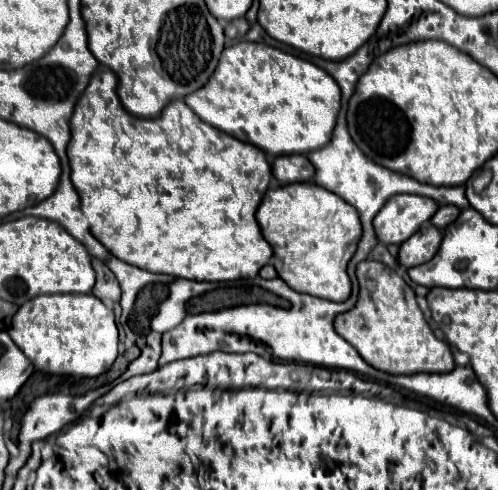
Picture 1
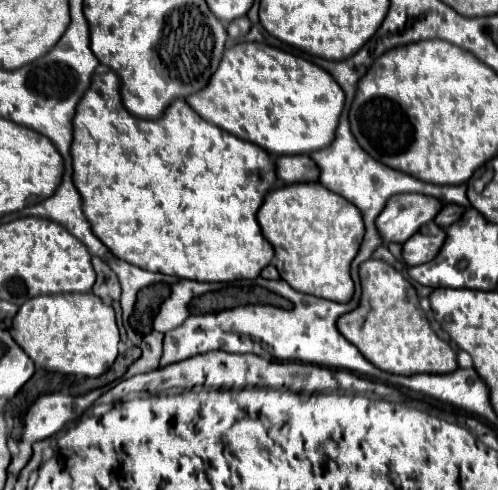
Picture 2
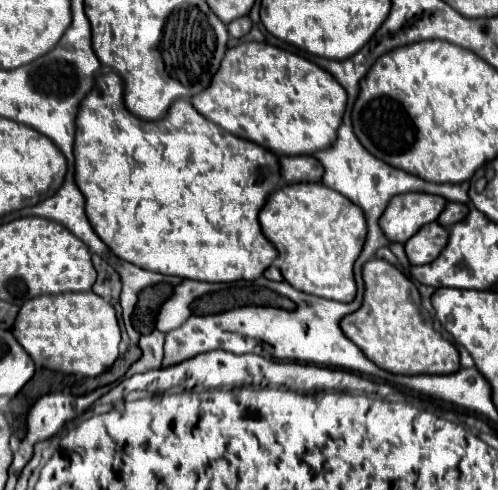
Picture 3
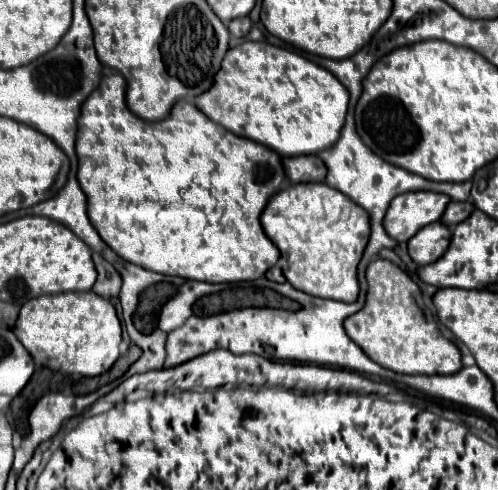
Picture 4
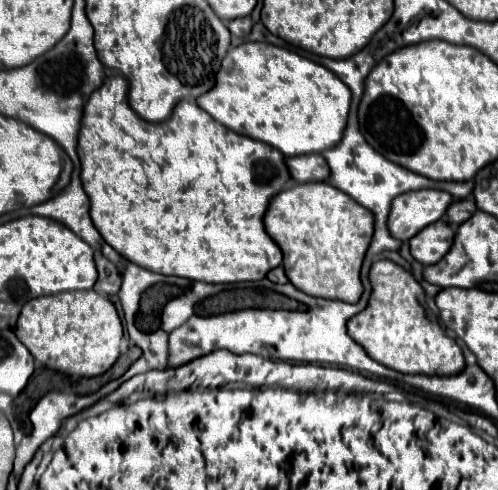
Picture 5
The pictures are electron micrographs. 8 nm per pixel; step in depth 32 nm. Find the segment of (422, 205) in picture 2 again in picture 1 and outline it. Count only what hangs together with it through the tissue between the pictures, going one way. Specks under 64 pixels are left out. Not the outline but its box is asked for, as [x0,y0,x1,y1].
[374,194,436,244]

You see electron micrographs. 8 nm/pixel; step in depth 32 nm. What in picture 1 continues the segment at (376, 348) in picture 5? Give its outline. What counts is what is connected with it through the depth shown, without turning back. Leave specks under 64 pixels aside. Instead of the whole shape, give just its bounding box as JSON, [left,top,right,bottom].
[334,260,454,374]

